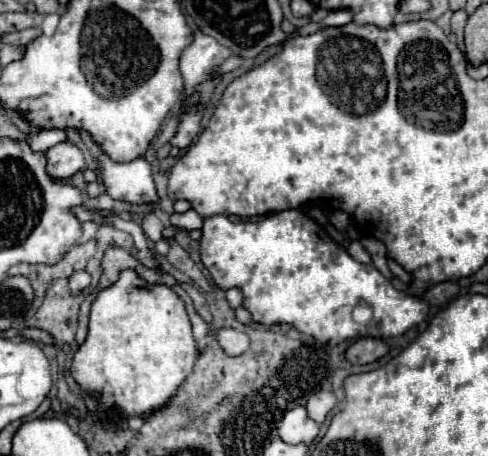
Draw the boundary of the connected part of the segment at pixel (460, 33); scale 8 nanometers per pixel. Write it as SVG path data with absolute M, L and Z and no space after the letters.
M454 11L454 15L452 15L452 31L454 31L456 43L462 51L464 51L464 25L466 25L466 19L468 19L466 11Z

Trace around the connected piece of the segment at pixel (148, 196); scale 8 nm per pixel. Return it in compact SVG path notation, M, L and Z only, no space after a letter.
M102 153L96 157L96 163L98 177L112 199L126 201L130 205L160 201L152 165L144 157L138 157L128 163L114 163L106 153Z

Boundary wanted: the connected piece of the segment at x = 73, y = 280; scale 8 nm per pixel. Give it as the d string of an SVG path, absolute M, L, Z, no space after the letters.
M76 271L76 273L70 275L70 289L72 289L72 293L80 293L80 291L89 287L91 277L87 272L86 274L88 275L88 282L86 282L86 278L82 276L82 271Z

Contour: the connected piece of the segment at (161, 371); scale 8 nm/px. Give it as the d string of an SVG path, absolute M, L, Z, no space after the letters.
M126 269L120 273L120 279L114 285L96 295L90 311L88 337L74 353L70 375L88 395L98 401L100 419L104 423L116 423L120 417L142 417L158 407L164 409L176 395L178 387L192 375L196 359L198 349L192 337L192 325L178 293L168 285L148 285L136 271Z

